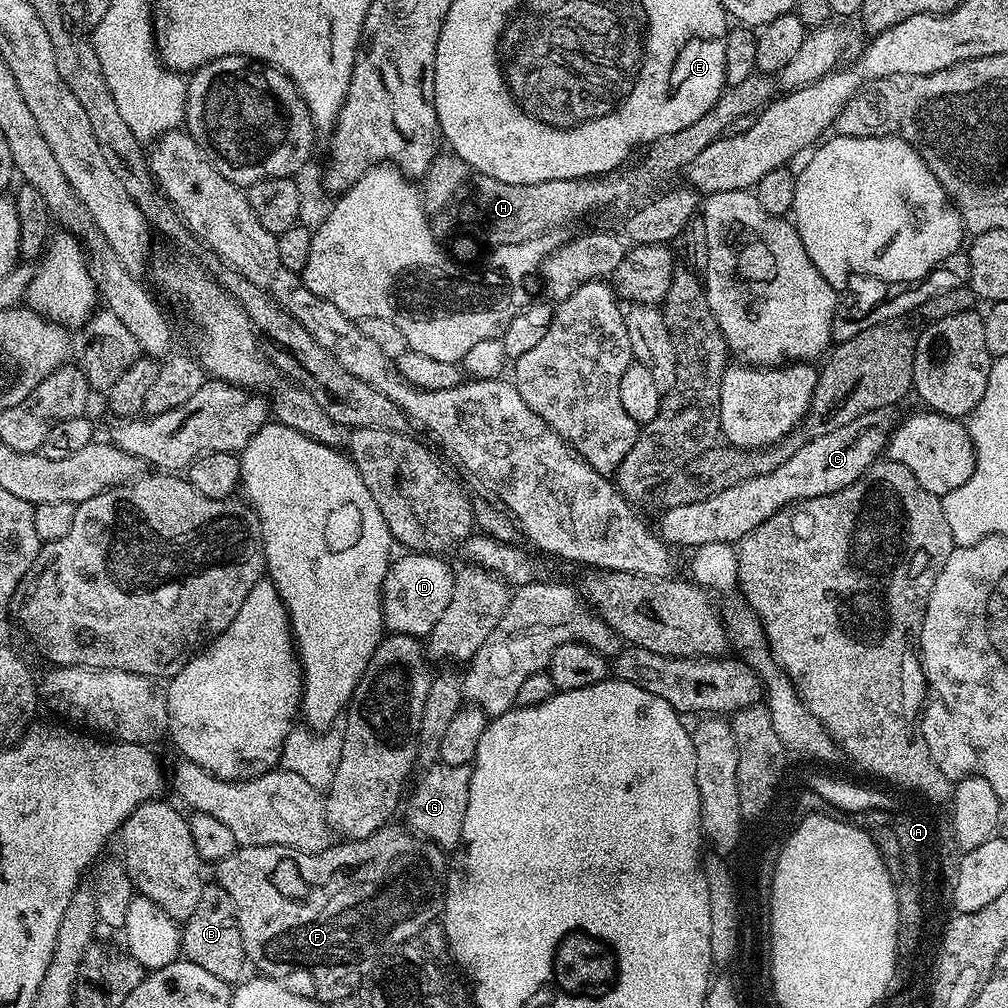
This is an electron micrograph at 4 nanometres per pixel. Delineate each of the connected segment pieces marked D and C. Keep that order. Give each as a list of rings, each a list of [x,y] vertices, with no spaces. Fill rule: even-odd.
[[[408,552],[400,555],[389,563],[388,573],[382,586],[384,626],[389,633],[397,632],[407,636],[427,638],[430,630],[434,630],[438,618],[442,618],[442,613],[446,611],[450,594],[454,594],[456,572],[440,554]]]
[[[872,411],[846,426],[838,426],[838,430],[830,430],[830,434],[806,442],[802,450],[786,458],[778,470],[770,470],[770,474],[738,482],[738,486],[730,486],[730,490],[722,490],[722,494],[714,494],[714,498],[702,502],[663,509],[659,513],[659,538],[669,546],[682,544],[687,550],[695,550],[710,542],[735,545],[780,508],[787,508],[800,500],[834,494],[850,486],[872,463],[881,459],[892,428],[892,422],[886,417],[885,411]]]

